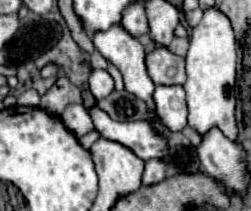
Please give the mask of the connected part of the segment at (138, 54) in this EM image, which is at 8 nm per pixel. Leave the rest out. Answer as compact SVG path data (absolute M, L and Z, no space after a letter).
M112 26L102 34L94 34L92 42L100 54L122 72L126 90L144 100L148 112L156 112L152 98L156 86L146 72L146 52L142 44L134 36L126 34L122 26Z

